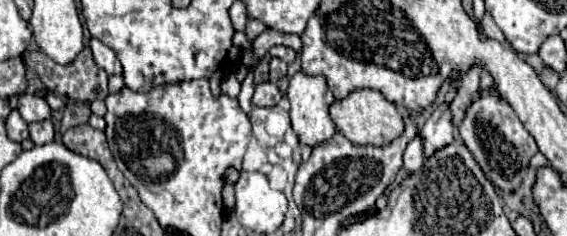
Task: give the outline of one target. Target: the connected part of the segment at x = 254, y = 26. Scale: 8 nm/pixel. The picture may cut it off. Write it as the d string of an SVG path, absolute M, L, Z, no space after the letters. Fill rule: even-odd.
M250 19L248 21L248 25L246 25L246 35L248 35L248 39L256 39L260 33L264 33L268 27L262 23L262 21L258 21L258 19Z

